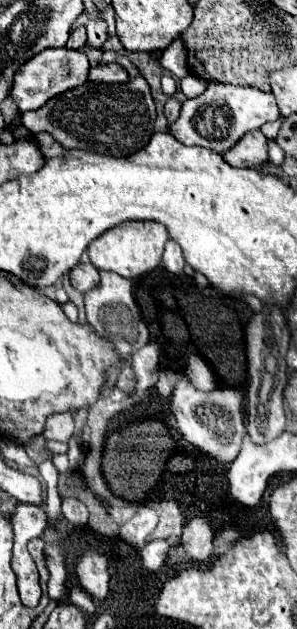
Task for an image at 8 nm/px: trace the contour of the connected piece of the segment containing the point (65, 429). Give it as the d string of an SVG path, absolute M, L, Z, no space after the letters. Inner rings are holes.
M61 412L61 414L53 414L47 418L45 424L45 438L47 440L57 440L57 442L67 442L75 432L73 426L73 414L71 412Z

